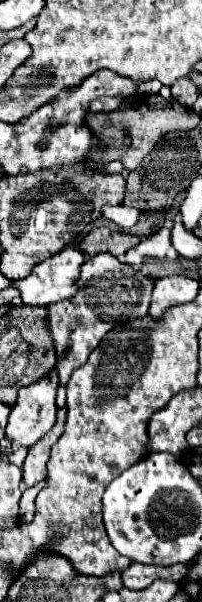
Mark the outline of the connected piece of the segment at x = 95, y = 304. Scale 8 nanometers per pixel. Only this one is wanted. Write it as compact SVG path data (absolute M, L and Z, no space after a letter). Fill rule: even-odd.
M109 253L87 257L81 267L75 297L47 307L47 329L57 353L57 375L61 385L69 383L73 369L85 363L89 353L99 345L107 331L111 331L115 325L125 323L125 319L141 319L147 315L153 287L155 279L145 277L135 267L121 263Z

